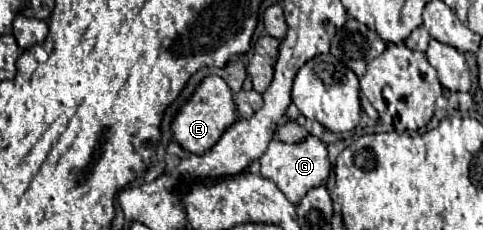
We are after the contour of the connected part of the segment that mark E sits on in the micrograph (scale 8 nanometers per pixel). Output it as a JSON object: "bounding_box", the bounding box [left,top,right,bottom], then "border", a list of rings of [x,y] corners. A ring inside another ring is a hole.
{"bounding_box":[172,76,238,154],"border":[[[208,76],[198,86],[194,96],[182,106],[180,114],[174,118],[172,132],[174,132],[176,142],[184,150],[188,150],[192,154],[204,154],[220,140],[224,130],[228,126],[232,126],[236,120],[238,120],[238,114],[236,114],[236,104],[232,100],[232,90],[220,76]]]}

